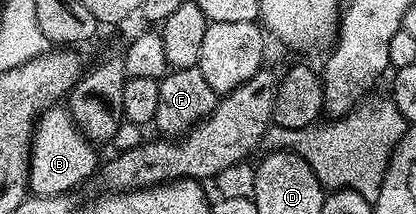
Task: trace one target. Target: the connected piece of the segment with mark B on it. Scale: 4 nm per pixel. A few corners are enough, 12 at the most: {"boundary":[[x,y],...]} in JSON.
{"boundary":[[68,106],[41,112],[29,148],[29,191],[76,192],[98,148]]}

